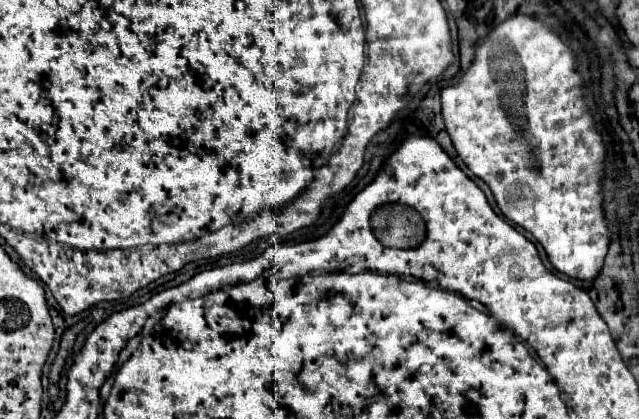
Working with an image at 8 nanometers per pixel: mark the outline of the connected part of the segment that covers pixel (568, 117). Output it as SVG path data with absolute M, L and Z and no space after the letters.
M510 17L484 39L462 81L442 89L442 115L456 153L492 189L504 217L532 233L560 273L592 281L610 241L600 197L606 151L584 103L582 77L576 73L576 59L568 45L534 17Z

